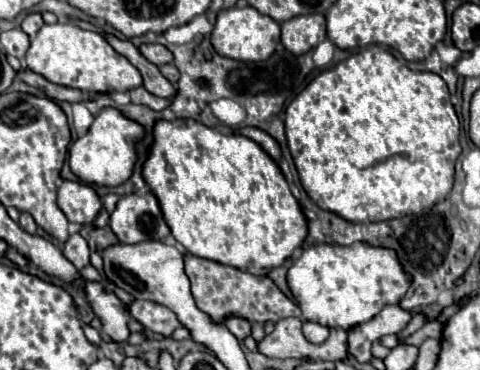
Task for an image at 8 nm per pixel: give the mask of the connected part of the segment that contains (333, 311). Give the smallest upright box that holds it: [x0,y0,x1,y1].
[288,244,412,330]

